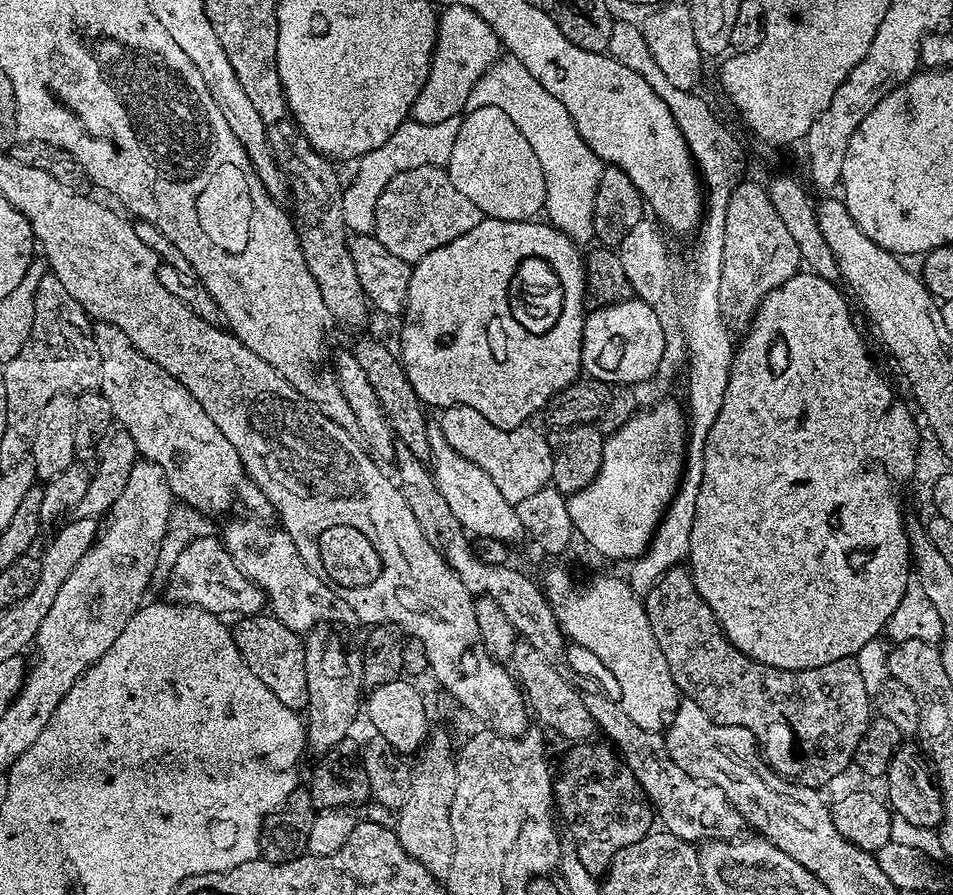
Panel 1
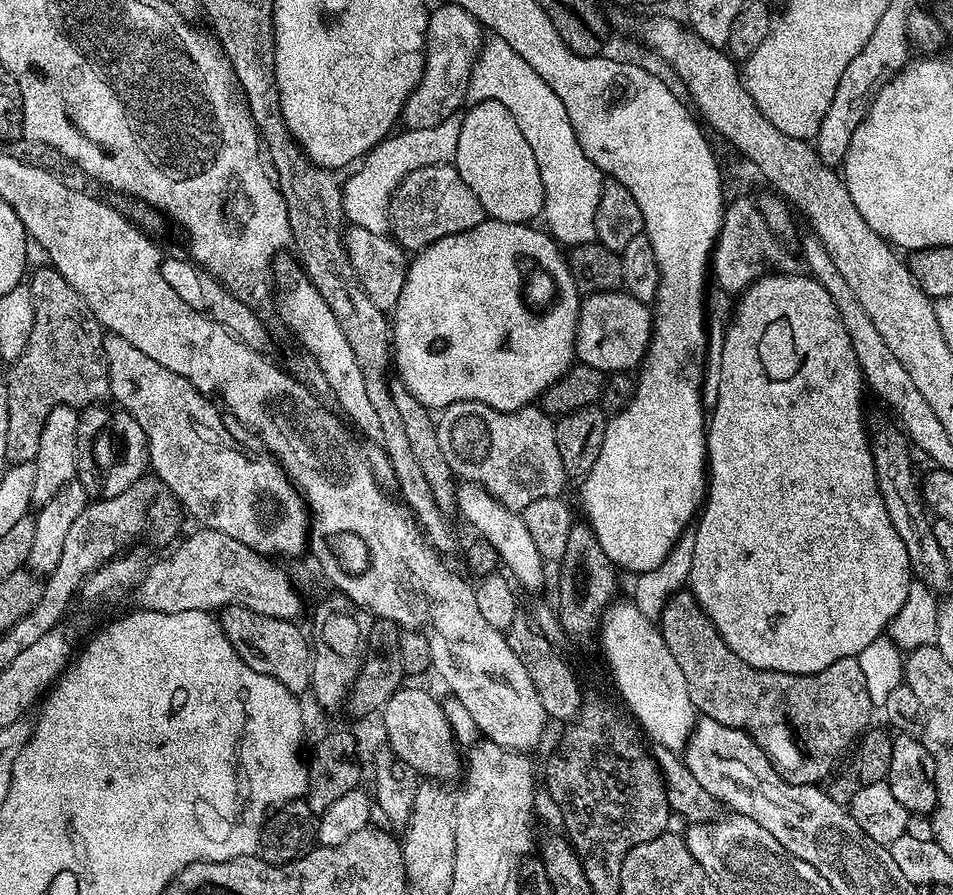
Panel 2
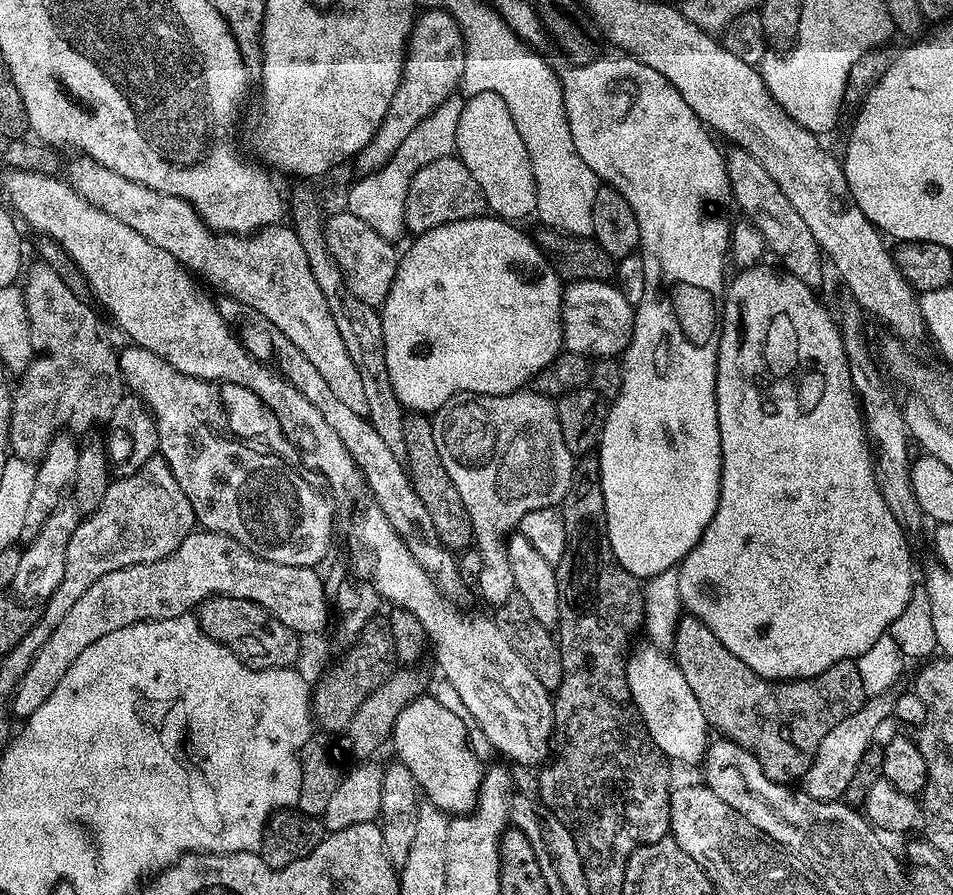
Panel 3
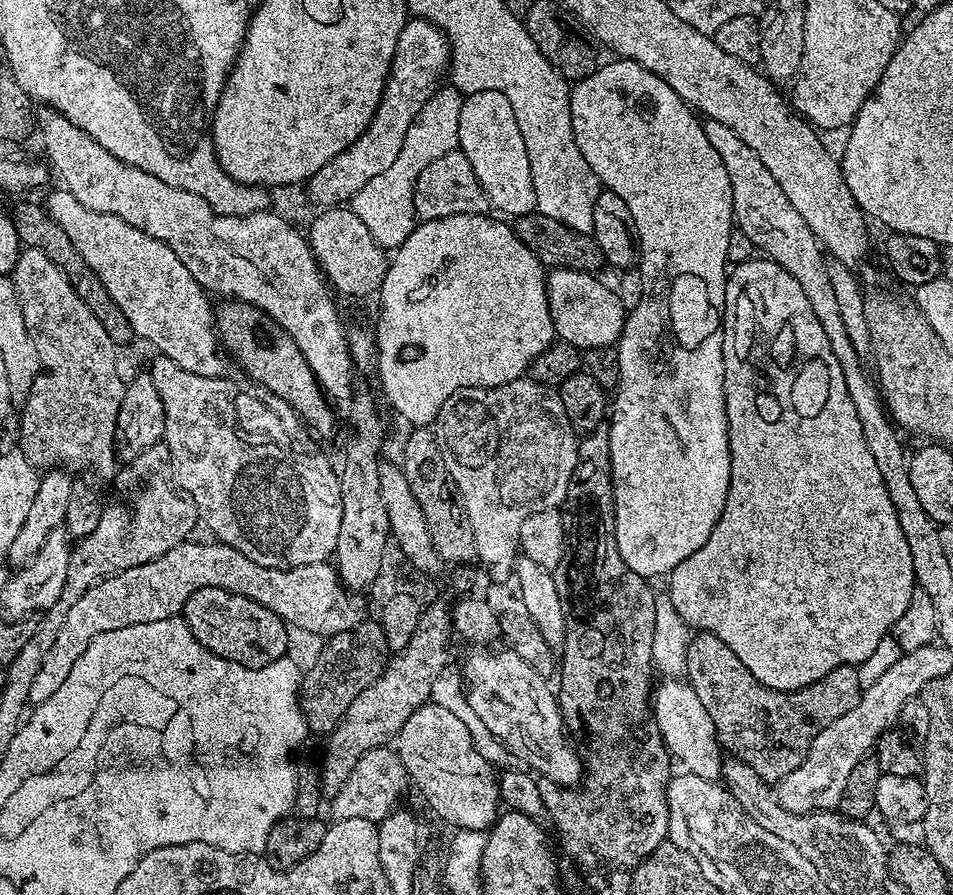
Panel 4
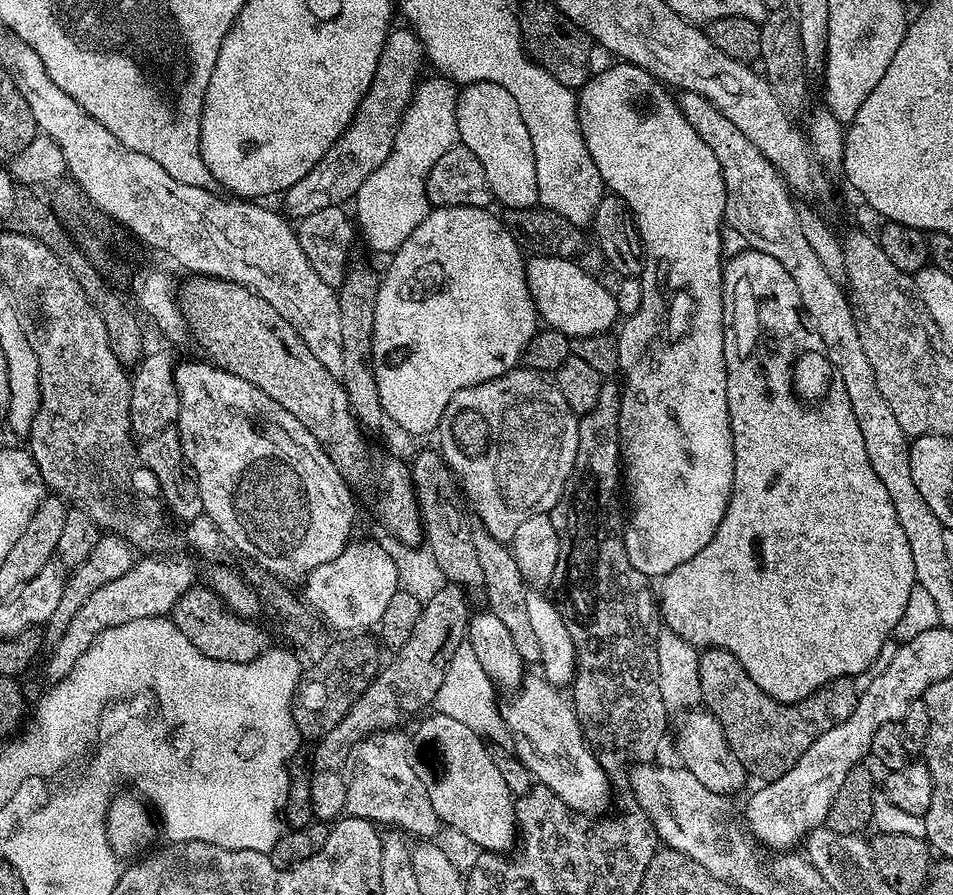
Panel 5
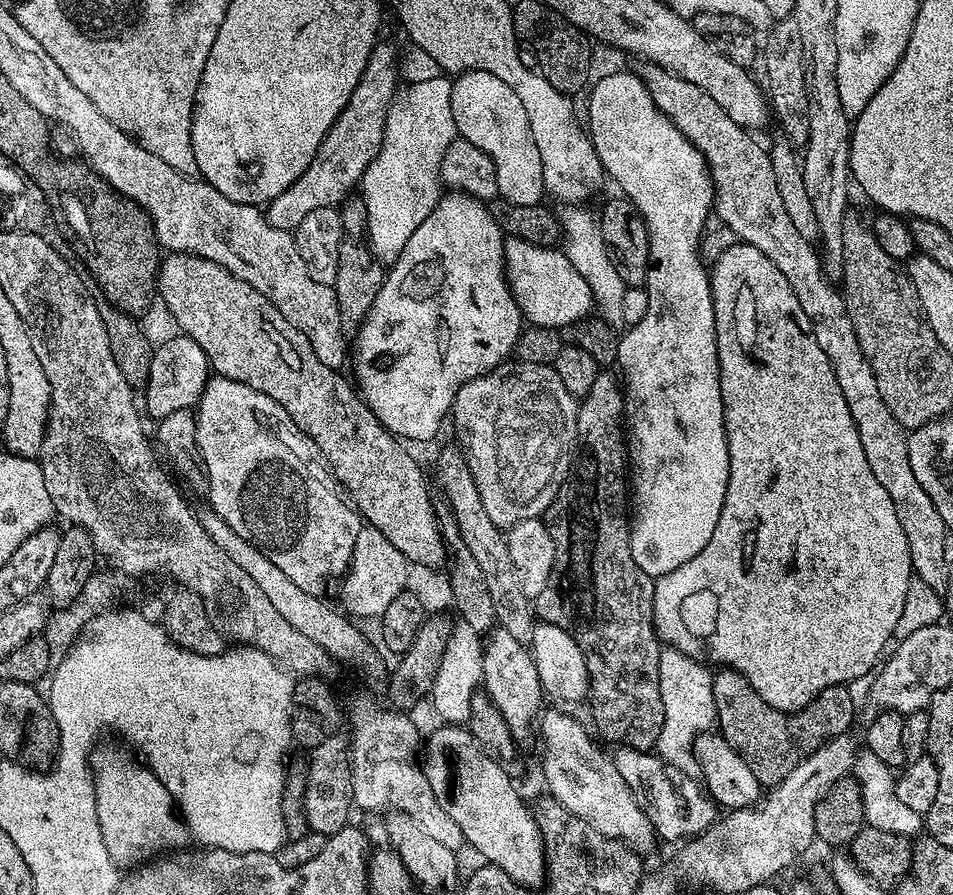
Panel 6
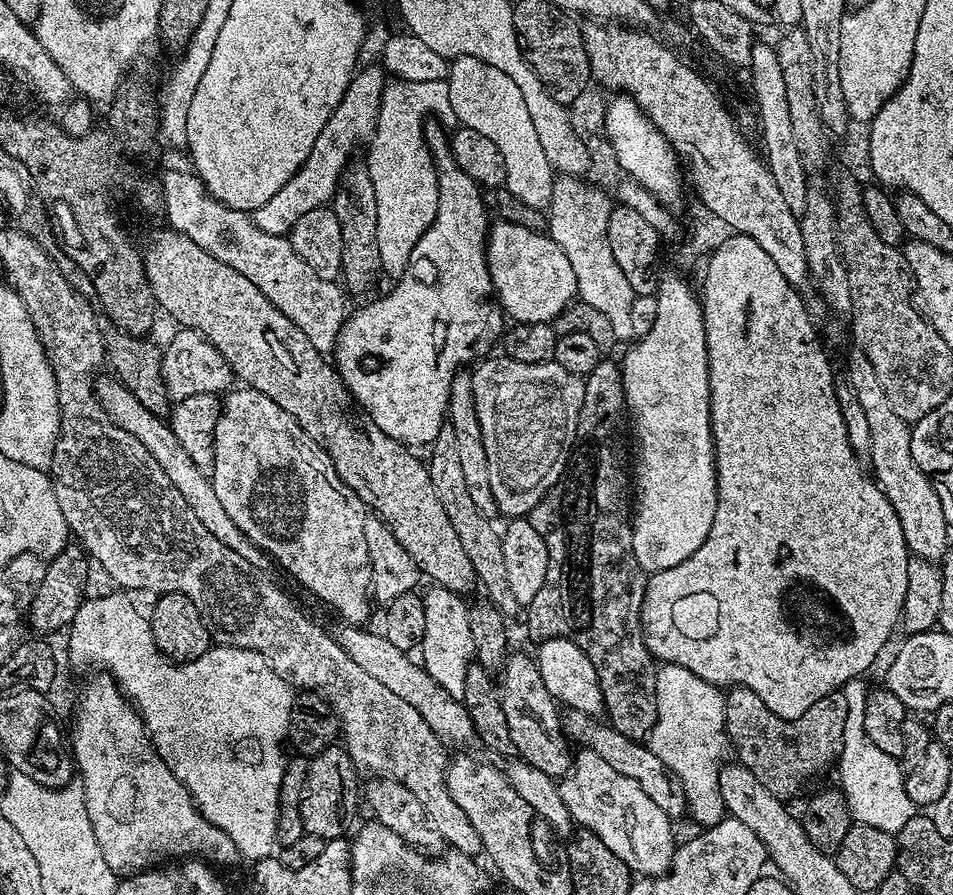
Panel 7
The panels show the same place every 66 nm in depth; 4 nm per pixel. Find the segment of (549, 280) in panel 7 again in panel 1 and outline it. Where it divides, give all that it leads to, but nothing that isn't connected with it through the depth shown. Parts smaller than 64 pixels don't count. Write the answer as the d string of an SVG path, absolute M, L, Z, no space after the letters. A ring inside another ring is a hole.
M635 298L617 304L600 304L593 312L591 309L584 318L580 366L585 377L601 380L609 386L640 386L653 379L662 360L663 348L662 322L658 322L658 316L651 304Z

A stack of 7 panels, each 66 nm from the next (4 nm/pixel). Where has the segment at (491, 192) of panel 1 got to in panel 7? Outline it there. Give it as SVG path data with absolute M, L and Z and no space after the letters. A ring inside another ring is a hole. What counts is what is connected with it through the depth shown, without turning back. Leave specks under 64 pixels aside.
M473 56L455 57L447 69L446 81L449 86L450 105L453 107L457 121L463 127L478 130L478 134L490 138L490 142L494 142L494 146L502 154L503 187L508 188L510 194L514 194L514 198L518 198L526 206L547 209L551 202L554 169L546 158L546 150L542 150L542 142L538 142L538 130L534 130L534 122L530 118L526 101L522 98L522 90L518 90L518 85L509 76L502 74L502 70L494 70L494 66Z

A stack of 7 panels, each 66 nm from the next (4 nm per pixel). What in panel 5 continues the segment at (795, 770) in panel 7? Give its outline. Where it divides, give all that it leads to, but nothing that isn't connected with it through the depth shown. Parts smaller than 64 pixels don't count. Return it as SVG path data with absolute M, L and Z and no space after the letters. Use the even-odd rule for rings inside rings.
M705 648L699 655L698 677L701 682L700 699L703 707L711 712L714 718L718 718L726 734L726 742L730 750L734 750L734 758L742 762L745 773L749 777L757 776L760 782L782 778L782 774L786 774L786 770L790 770L794 762L798 762L798 758L802 758L802 754L810 750L810 746L819 736L826 734L826 730L838 726L838 722L846 722L846 718L854 714L854 706L860 697L857 681L853 677L843 676L826 682L826 686L814 690L814 694L798 702L783 704L766 694L766 690L762 690L762 686L758 686L758 682L754 682L754 678L746 674L742 662L738 662L738 658L734 658L734 654L730 654L724 648Z

